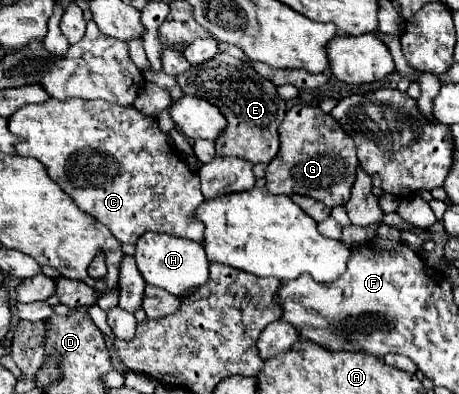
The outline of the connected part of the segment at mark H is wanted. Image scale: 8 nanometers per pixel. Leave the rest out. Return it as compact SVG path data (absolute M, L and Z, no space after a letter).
M146 232L144 236L140 236L136 242L134 258L136 258L136 264L138 264L142 278L148 284L164 288L170 294L174 294L176 298L190 296L190 292L194 292L194 288L200 288L202 284L206 284L208 274L210 274L208 272L210 262L206 260L202 244L198 244L194 240L170 236L170 234Z

